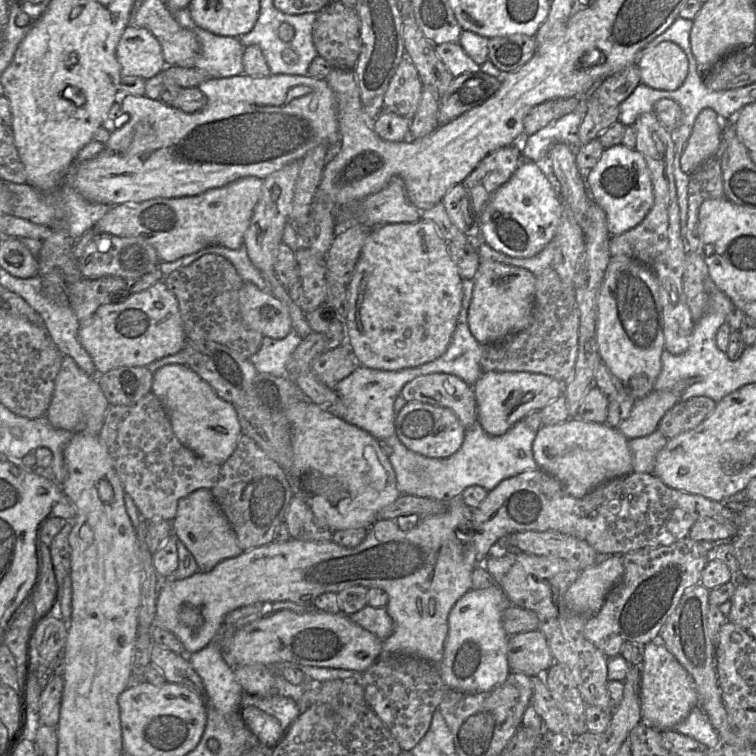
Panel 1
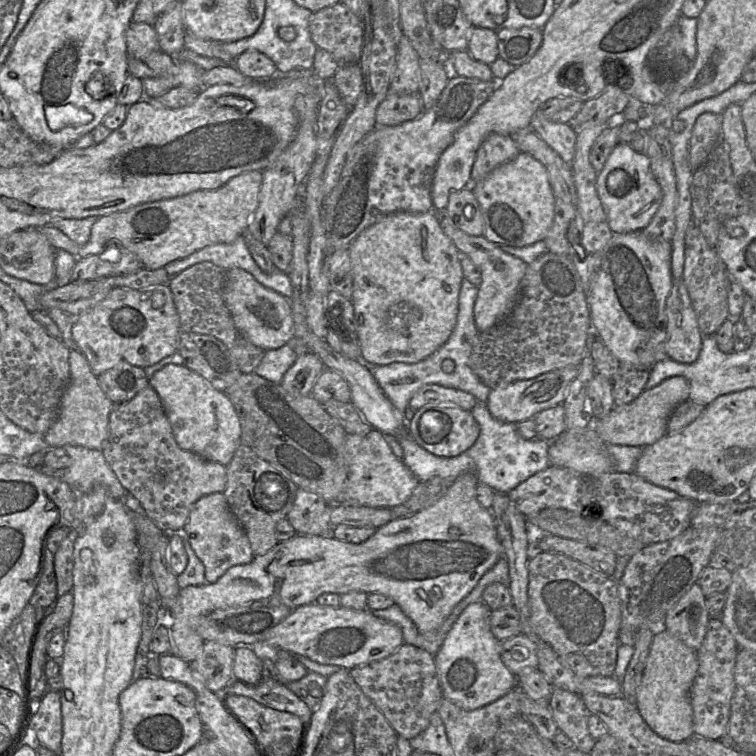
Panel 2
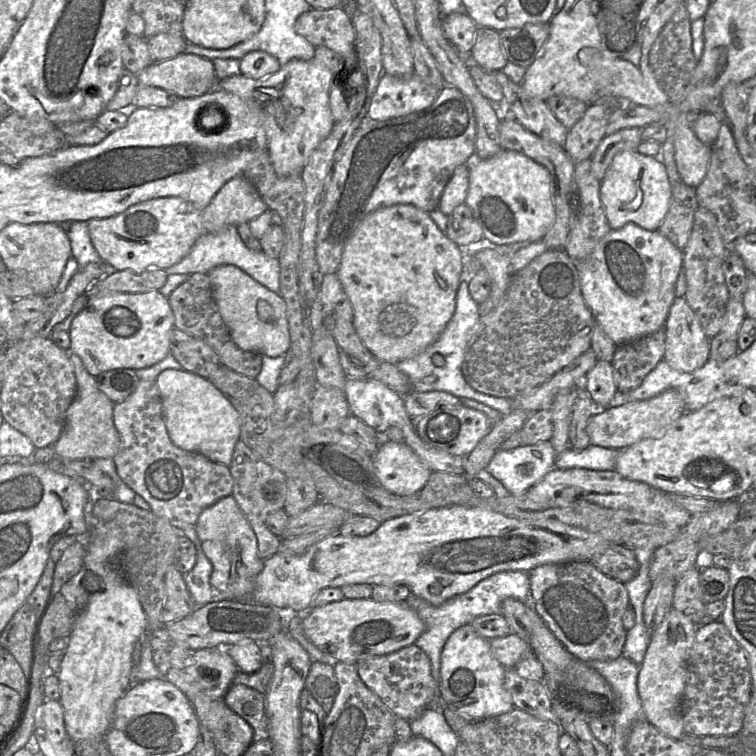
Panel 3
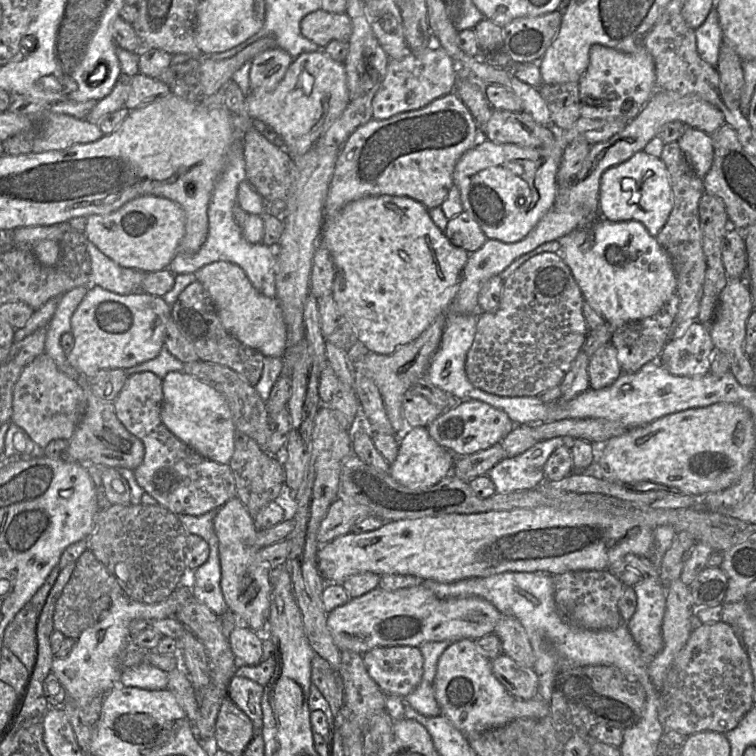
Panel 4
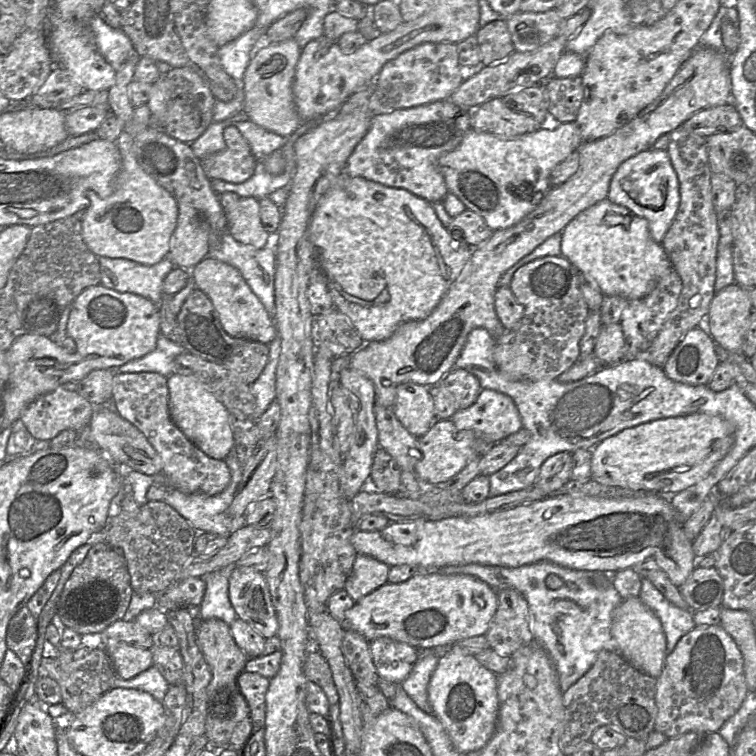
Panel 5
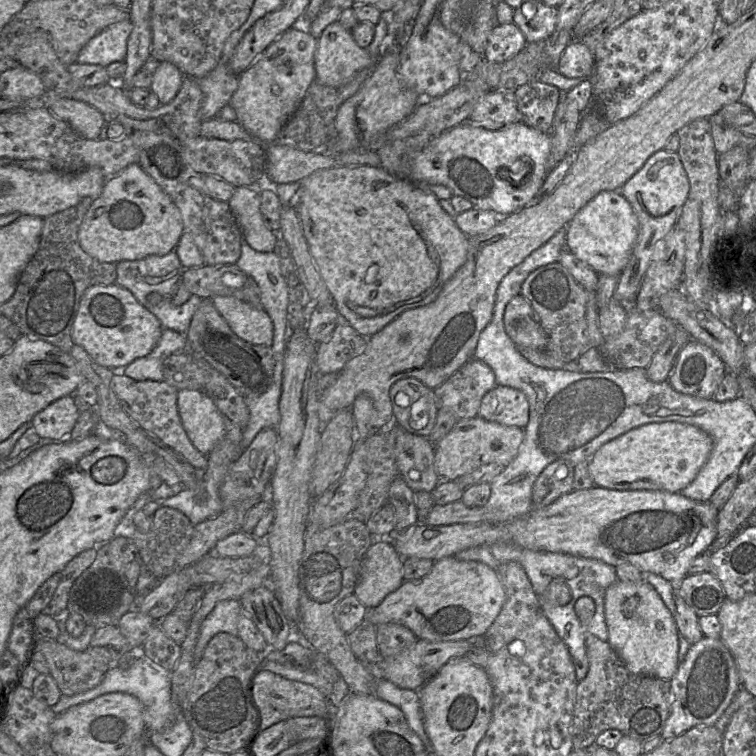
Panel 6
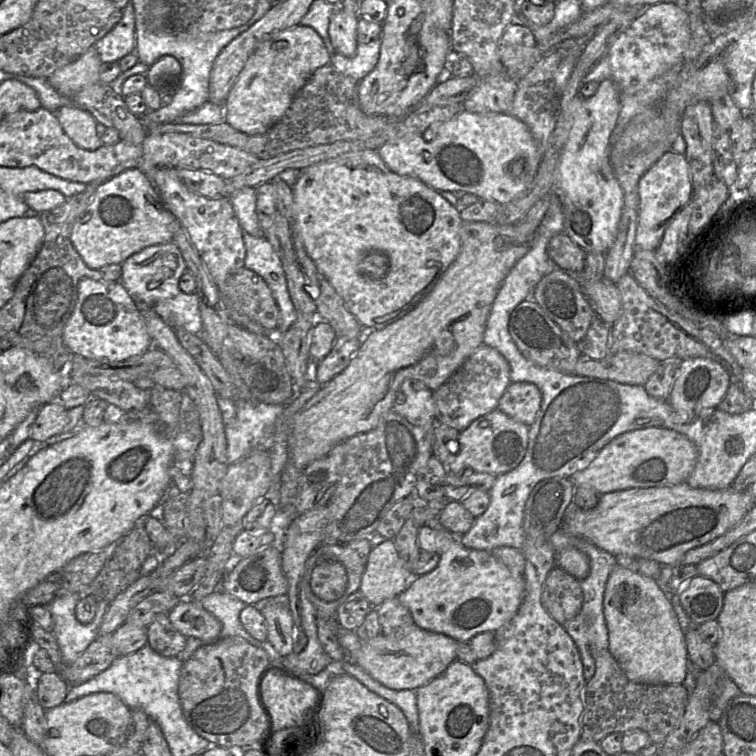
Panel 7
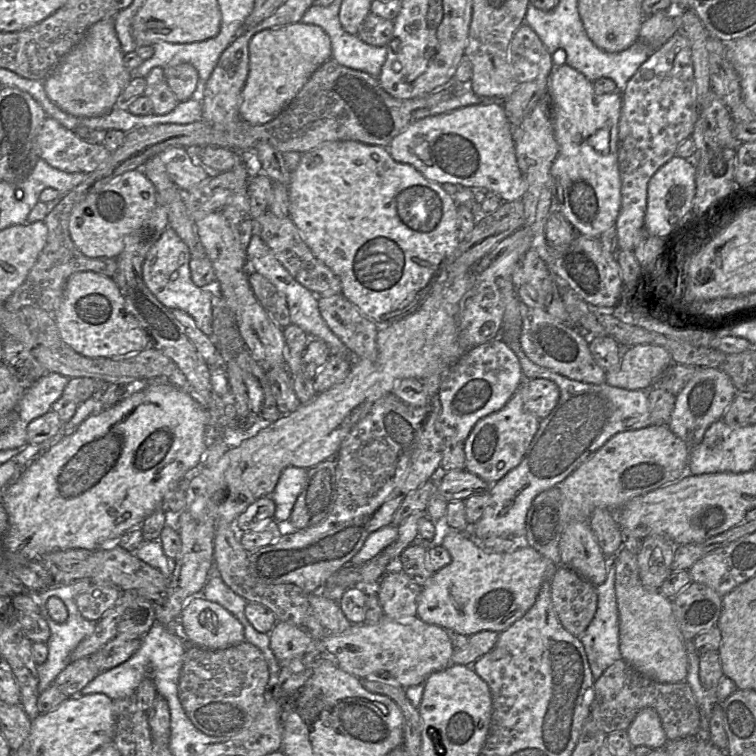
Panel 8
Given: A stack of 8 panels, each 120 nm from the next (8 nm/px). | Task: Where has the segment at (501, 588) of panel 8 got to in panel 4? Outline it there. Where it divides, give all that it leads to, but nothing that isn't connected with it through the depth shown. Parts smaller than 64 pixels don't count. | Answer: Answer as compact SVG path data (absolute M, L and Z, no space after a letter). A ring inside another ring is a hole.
M422 584L394 591L380 587L350 599L327 614L327 627L341 650L360 654L375 647L415 646L436 641L476 640L493 633L502 614L481 597L439 598Z

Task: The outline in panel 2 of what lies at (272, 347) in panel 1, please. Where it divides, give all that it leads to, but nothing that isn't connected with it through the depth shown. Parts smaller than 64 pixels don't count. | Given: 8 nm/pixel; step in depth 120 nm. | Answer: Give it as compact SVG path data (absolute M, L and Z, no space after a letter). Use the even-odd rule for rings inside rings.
M288 344L278 349L267 350L253 373L273 383L281 384L286 371L297 357L296 352Z

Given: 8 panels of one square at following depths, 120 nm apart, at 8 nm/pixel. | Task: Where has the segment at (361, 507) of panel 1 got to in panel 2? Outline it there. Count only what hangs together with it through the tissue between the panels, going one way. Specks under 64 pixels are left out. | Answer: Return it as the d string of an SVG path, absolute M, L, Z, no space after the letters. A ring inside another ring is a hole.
M375 429L366 435L347 434L345 450L349 476L343 491L343 503L338 505L393 508L404 503L420 482L402 459L395 456L383 433Z

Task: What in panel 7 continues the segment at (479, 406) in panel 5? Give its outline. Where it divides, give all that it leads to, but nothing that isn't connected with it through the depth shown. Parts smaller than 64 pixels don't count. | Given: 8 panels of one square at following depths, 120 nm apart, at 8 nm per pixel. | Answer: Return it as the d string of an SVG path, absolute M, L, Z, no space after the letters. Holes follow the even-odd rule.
M511 382L499 400L497 409L528 426L534 423L541 407L542 394L530 382Z

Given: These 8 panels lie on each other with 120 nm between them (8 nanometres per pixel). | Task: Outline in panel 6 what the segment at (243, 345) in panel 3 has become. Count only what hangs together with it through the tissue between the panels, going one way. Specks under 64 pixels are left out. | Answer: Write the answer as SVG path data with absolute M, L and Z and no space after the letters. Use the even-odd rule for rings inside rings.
M215 296L211 300L239 338L256 345L272 345L273 324L262 307L231 296Z

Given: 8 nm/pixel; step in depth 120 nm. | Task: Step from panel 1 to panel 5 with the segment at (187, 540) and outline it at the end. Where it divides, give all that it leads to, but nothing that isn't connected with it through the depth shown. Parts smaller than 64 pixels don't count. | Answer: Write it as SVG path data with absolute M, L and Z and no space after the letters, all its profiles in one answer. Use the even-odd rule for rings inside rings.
M234 568L228 581L229 600L236 619L250 624L265 639L276 636L279 624L264 573Z

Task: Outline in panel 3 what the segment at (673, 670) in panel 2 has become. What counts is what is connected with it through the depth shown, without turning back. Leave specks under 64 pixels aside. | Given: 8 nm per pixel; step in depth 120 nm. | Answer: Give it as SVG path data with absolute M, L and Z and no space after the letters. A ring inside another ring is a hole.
M671 608L652 632L644 661L640 665L637 689L644 717L660 732L676 740L685 734L680 704L686 684L689 652L698 627L684 613Z

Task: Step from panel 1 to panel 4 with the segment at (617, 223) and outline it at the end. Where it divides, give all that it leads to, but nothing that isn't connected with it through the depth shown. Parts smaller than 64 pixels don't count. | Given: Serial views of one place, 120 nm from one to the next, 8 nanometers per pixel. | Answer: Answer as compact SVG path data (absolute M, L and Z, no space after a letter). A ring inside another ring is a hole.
M644 150L616 166L608 168L601 177L599 193L599 215L613 222L636 220L641 222L654 237L666 224L673 208L673 194L670 178L665 163L660 157L647 154ZM634 196L639 196L637 203L631 203Z

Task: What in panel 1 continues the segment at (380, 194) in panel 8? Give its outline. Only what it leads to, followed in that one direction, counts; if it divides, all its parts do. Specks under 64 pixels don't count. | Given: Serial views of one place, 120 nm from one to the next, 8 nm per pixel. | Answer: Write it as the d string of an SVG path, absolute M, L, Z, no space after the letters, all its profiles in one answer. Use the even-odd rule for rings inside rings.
M421 219L414 223L389 223L373 229L347 285L346 340L358 364L370 369L399 371L441 357L456 330L462 308L463 281L449 253L448 243L433 222Z

